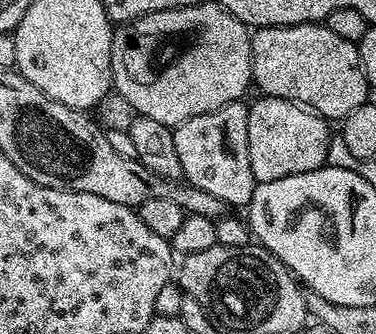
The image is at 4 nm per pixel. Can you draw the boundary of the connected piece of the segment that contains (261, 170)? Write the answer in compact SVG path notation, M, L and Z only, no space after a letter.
M259 97L247 108L249 117L249 165L256 184L268 183L324 166L327 159L328 120L290 99Z

